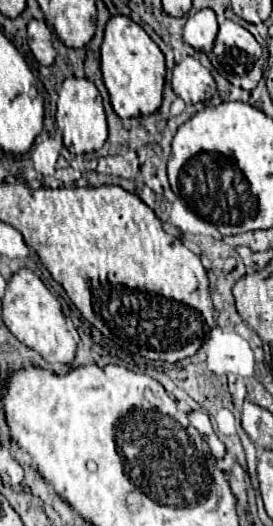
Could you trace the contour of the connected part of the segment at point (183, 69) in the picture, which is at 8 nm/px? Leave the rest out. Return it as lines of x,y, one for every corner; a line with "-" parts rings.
185,57
173,67
171,87
187,103
209,101
215,95
215,79
197,59

